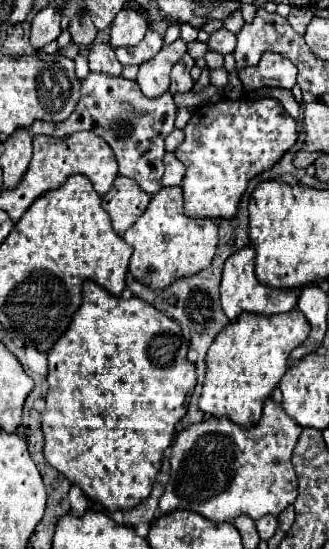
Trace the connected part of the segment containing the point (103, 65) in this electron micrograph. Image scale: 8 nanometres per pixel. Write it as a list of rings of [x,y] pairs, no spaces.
[[[108,43],[92,45],[92,49],[88,51],[88,63],[90,63],[90,71],[102,71],[108,75],[120,75],[122,71],[122,65],[118,63],[114,49],[108,47]]]

